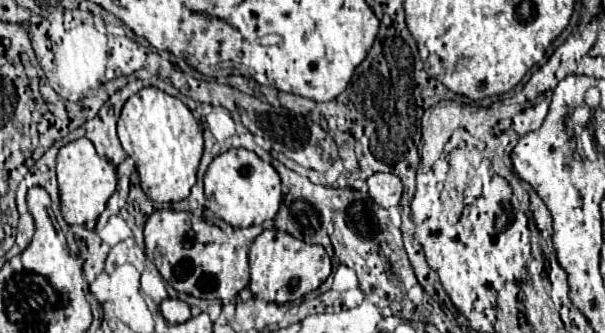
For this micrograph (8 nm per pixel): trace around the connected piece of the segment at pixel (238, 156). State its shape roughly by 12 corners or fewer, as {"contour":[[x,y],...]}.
{"contour":[[248,149],[214,157],[206,207],[232,227],[274,219],[276,169]]}

